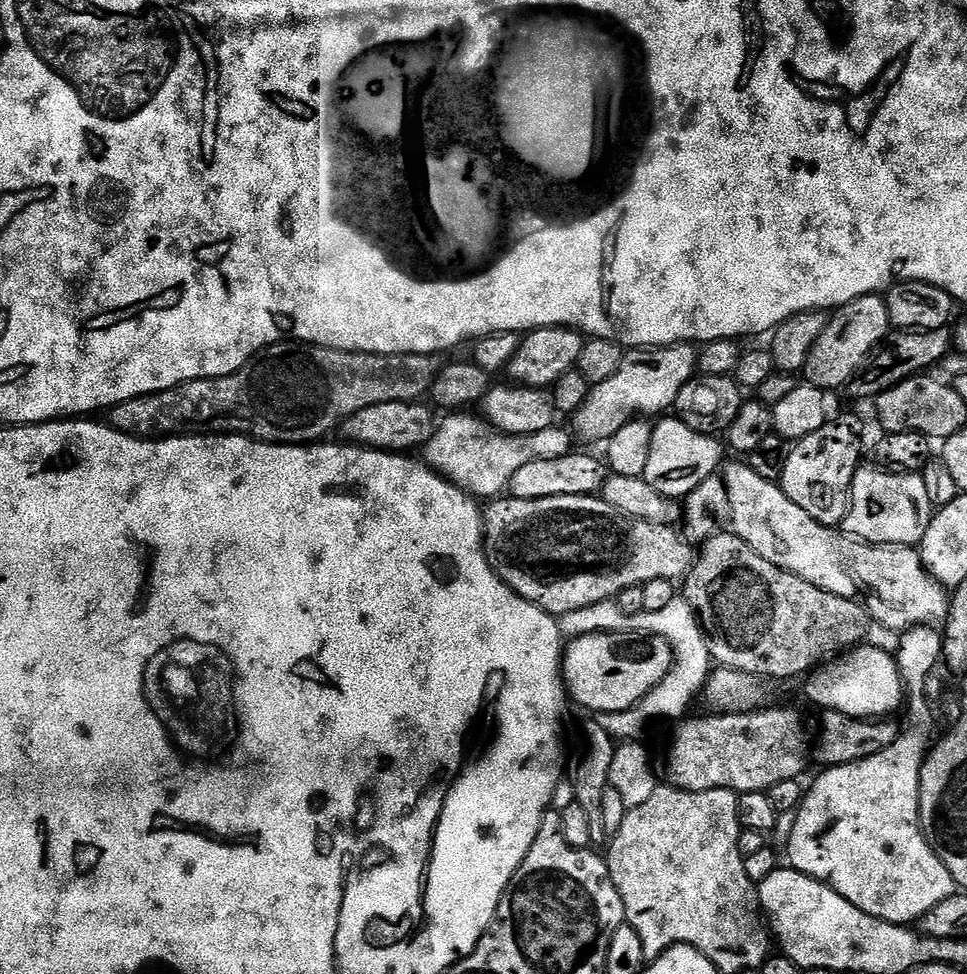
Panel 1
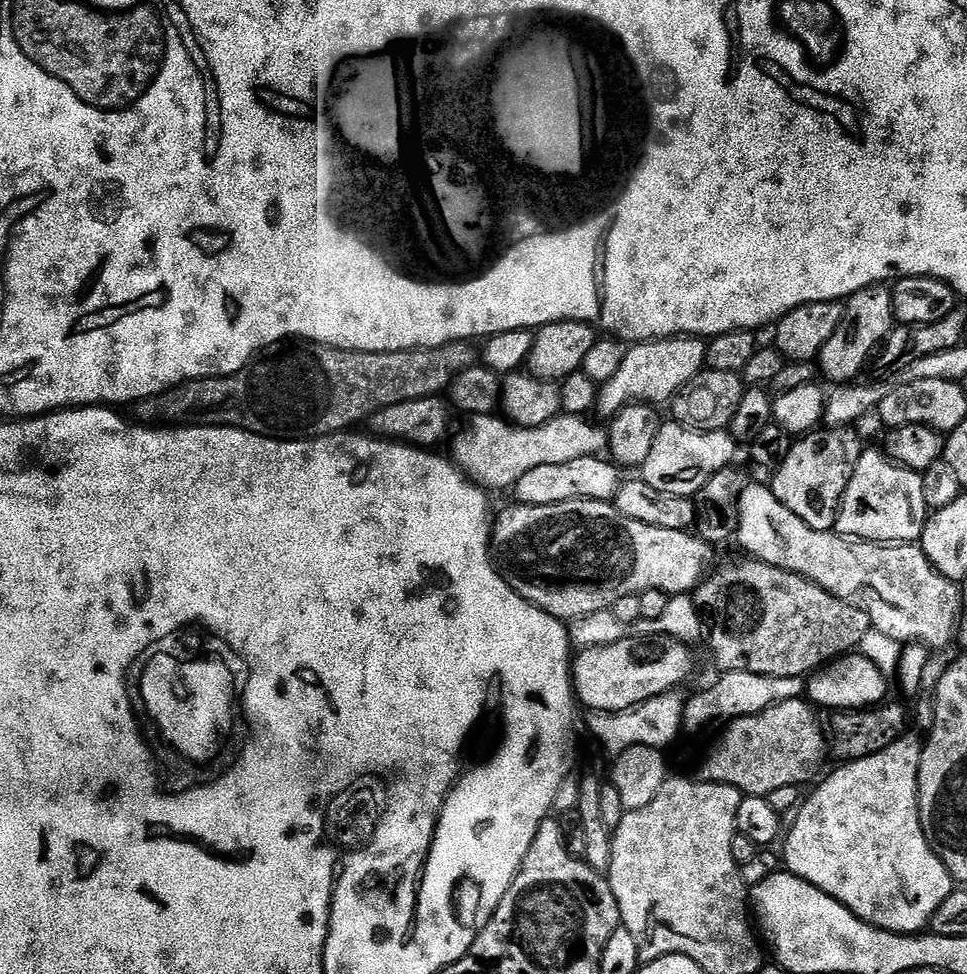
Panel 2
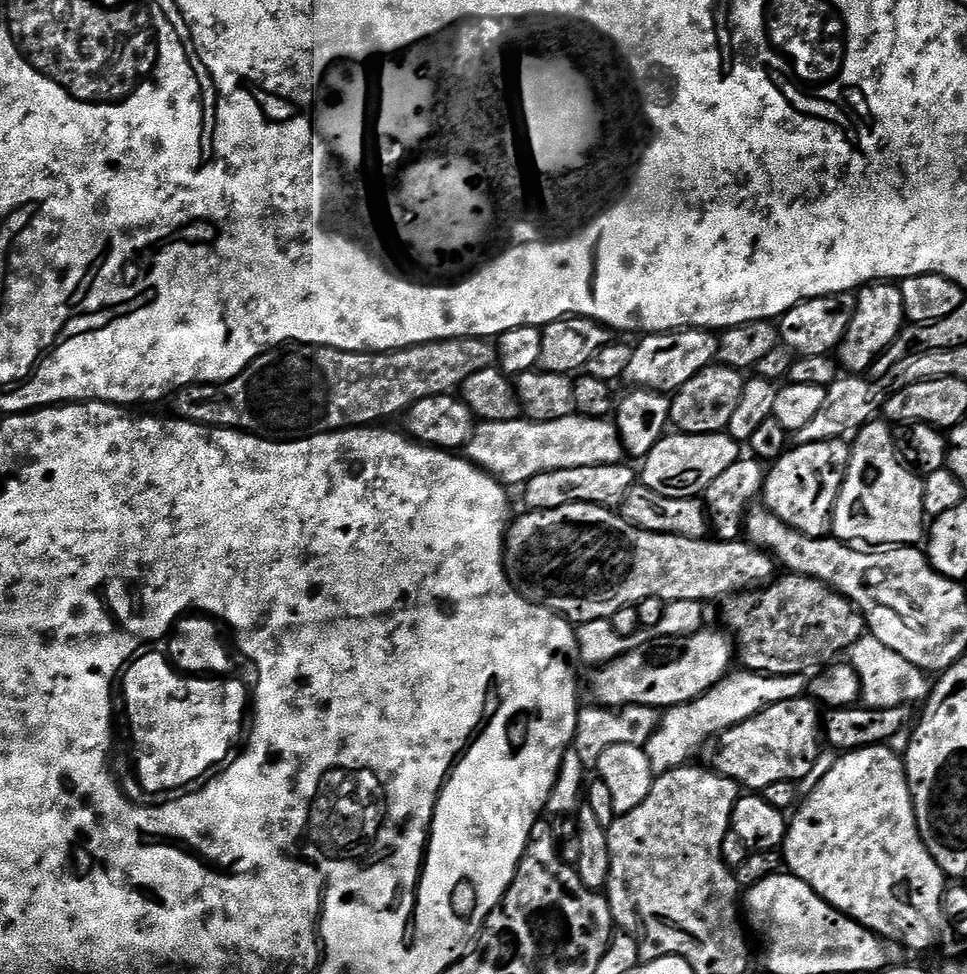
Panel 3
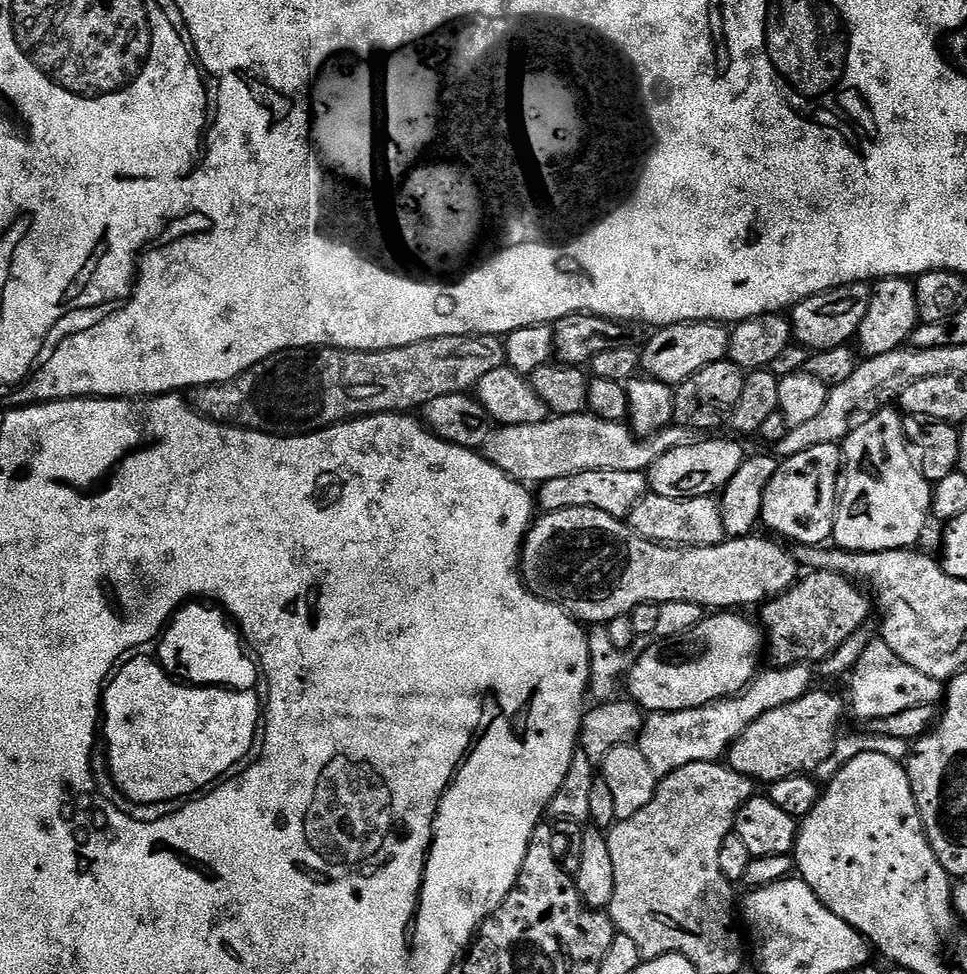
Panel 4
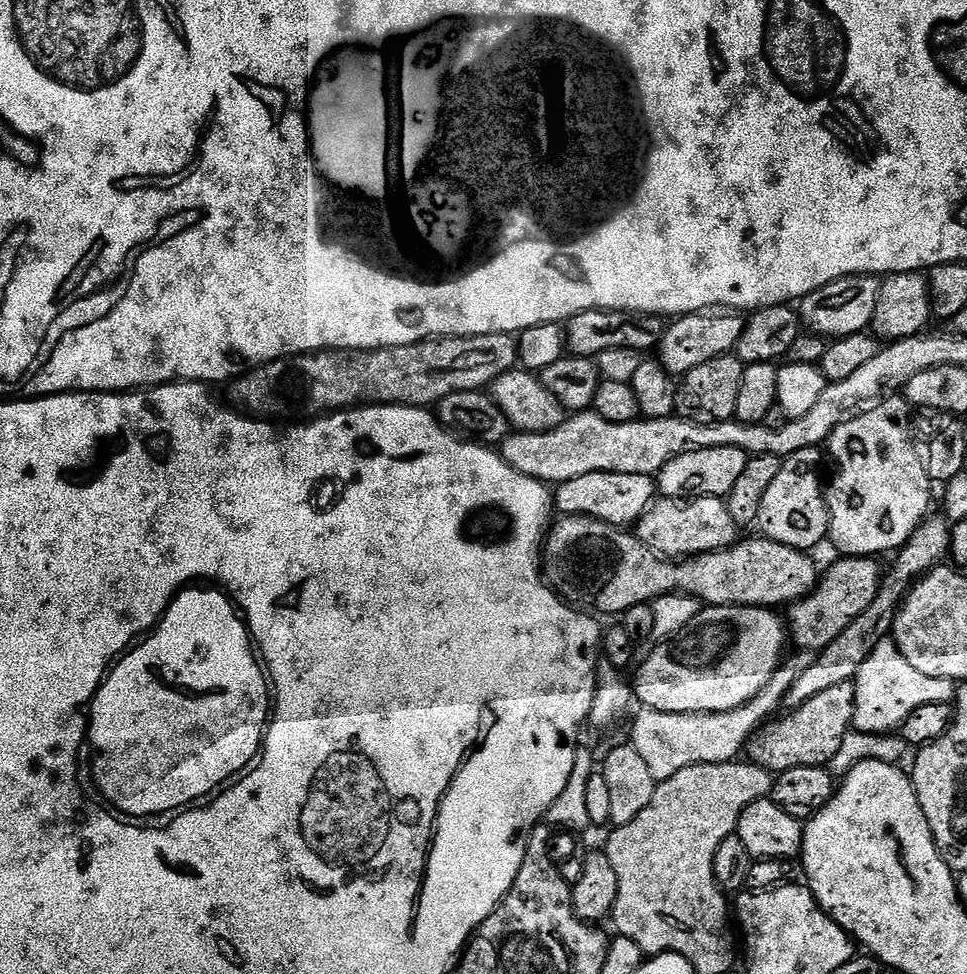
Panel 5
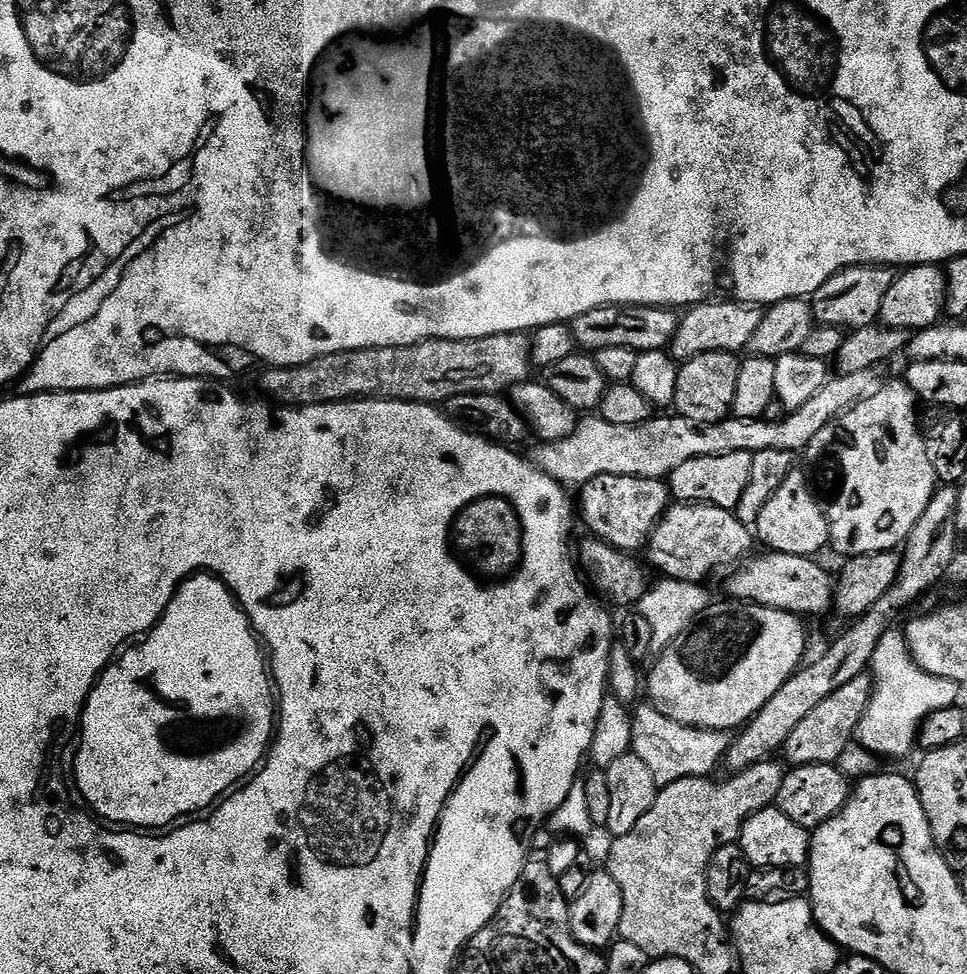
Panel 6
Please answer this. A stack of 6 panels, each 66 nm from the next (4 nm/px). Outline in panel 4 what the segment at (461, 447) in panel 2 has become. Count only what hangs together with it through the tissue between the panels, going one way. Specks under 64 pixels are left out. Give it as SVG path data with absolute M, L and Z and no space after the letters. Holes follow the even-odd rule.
M591 414L579 416L552 416L530 426L496 426L486 438L482 454L498 470L502 470L511 480L518 480L525 486L539 486L550 478L566 478L566 474L582 474L586 470L634 470L644 472L662 454L683 444L693 443L694 436L687 428L673 426L663 428L657 436L641 438L628 427L627 423L606 422Z

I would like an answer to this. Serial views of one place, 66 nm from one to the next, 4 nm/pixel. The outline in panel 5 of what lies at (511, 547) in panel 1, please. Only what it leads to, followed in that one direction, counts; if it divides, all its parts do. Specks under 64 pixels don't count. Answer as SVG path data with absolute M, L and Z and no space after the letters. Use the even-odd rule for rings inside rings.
M561 515L559 519L549 527L542 545L542 575L548 587L553 589L557 596L567 600L573 606L583 606L597 613L622 614L630 610L630 606L651 604L659 596L673 594L693 596L694 599L708 606L741 604L751 608L776 610L779 609L779 604L791 606L802 597L809 596L812 589L816 587L818 579L818 568L816 572L815 562L808 557L811 555L799 548L782 546L782 542L763 538L741 539L731 548L723 548L720 552L707 552L701 556L684 558L677 562L656 555L631 531L615 528L601 520L595 520L589 516L566 515Z

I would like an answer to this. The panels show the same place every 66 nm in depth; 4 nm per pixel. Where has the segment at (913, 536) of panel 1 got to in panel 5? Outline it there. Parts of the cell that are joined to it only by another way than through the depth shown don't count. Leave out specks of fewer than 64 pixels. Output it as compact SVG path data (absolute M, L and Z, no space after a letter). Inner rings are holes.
M892 394L887 398L875 404L869 412L862 412L852 417L851 420L845 420L843 424L839 424L835 430L833 430L831 436L826 441L826 452L836 459L836 464L840 467L840 473L836 476L836 481L832 484L832 492L827 493L826 499L828 501L828 536L830 537L830 544L837 548L837 553L844 556L867 556L869 558L879 557L879 552L889 552L889 554L895 553L897 550L904 547L907 540L914 534L914 530L920 523L929 515L930 509L928 509L928 503L932 500L932 488L934 489L933 481L929 480L926 470L922 466L922 462L918 458L916 453L916 446L914 443L913 433L910 431L904 423L908 420L908 412L910 413L910 405L903 395Z

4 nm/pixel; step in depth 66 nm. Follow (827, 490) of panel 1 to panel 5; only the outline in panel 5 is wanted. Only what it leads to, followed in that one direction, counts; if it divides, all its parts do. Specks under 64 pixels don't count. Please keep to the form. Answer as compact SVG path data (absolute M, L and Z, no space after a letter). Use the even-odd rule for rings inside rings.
M807 448L798 450L794 454L783 457L778 474L766 494L762 494L762 506L758 506L758 518L755 527L760 528L759 535L765 540L782 542L782 546L799 548L801 550L812 550L815 544L825 543L828 536L828 501L825 489L820 489L820 476L816 471L820 468L820 448Z

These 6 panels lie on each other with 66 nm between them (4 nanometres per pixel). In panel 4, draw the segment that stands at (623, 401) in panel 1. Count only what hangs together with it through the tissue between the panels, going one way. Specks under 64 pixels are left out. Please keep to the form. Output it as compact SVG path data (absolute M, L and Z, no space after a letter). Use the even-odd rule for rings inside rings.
M695 320L670 324L647 337L646 343L640 352L640 366L647 375L653 376L658 382L670 385L686 382L702 366L710 366L710 362L718 362L728 355L730 346L730 332L723 323L710 320ZM725 328L725 329L724 329Z

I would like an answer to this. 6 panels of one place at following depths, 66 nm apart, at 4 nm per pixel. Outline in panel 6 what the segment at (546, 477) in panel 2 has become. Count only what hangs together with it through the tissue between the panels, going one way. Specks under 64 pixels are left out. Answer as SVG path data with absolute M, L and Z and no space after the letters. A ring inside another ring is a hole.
M602 474L598 478L590 478L590 482L579 485L578 492L580 492L580 504L578 500L578 516L584 519L584 524L589 528L591 535L597 540L605 540L606 543L619 549L620 552L627 552L629 554L636 554L647 545L648 538L652 531L656 529L656 523L664 516L664 511L668 509L670 503L670 489L664 480L651 480L650 478L638 478L637 476L619 476L618 474Z

